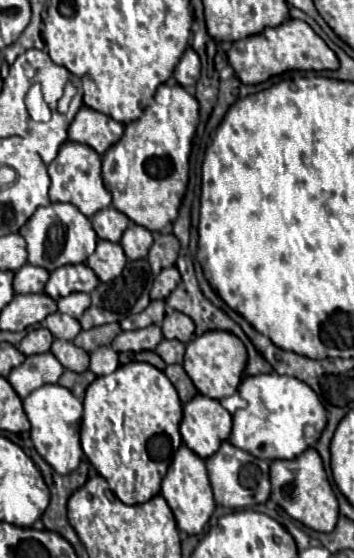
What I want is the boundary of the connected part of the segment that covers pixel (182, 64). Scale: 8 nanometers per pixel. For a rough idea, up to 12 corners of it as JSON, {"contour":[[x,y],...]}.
{"contour":[[187,48],[173,76],[183,88],[193,88],[201,74],[199,56]]}

